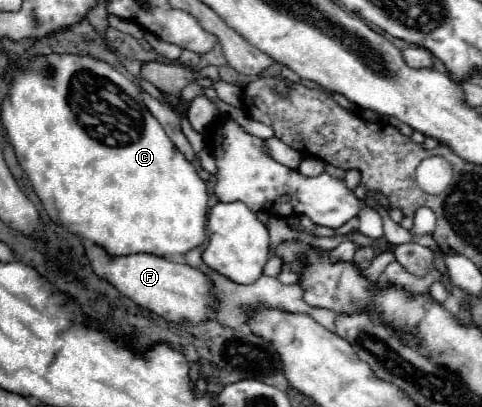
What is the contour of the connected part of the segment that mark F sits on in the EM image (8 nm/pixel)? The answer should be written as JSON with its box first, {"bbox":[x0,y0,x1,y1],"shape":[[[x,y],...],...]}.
{"bbox":[85,245,209,325],"shape":[[[85,245],[85,257],[99,277],[109,281],[119,293],[133,299],[139,307],[175,323],[197,325],[205,321],[205,311],[209,309],[209,281],[205,281],[201,271],[149,253],[113,257],[101,245]]]}

